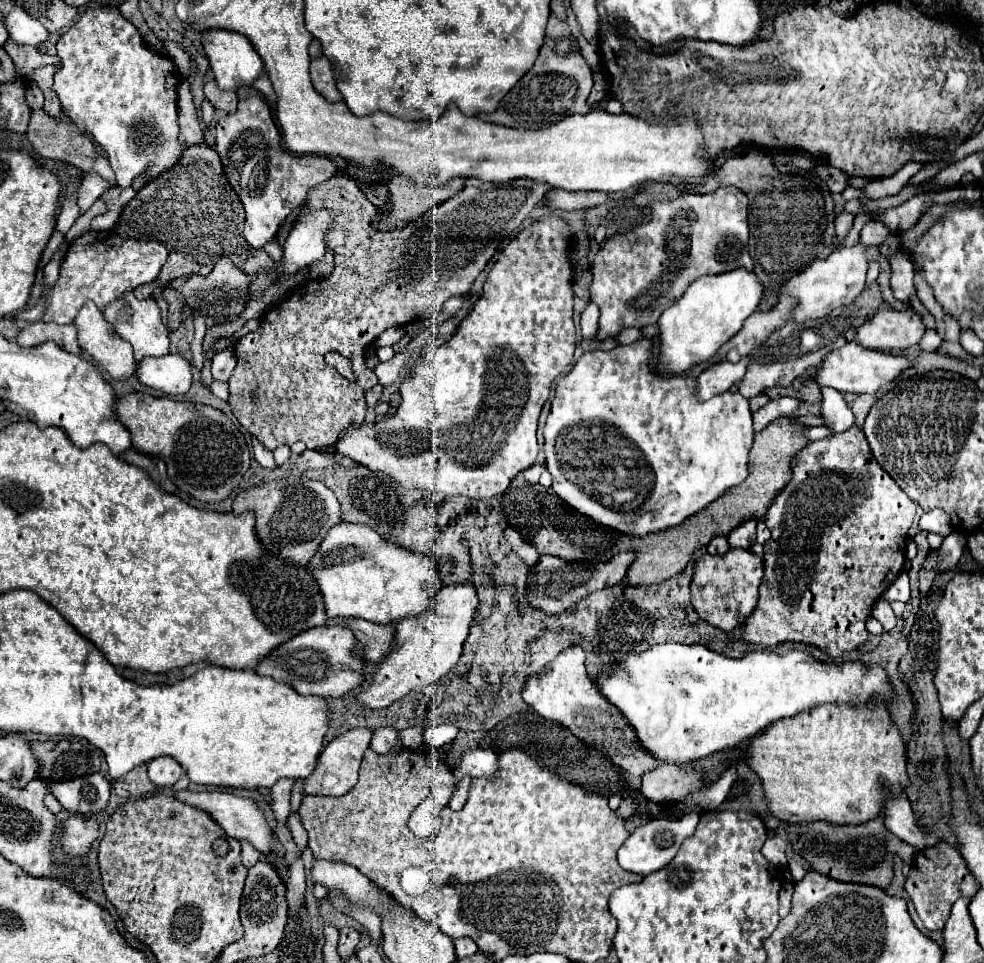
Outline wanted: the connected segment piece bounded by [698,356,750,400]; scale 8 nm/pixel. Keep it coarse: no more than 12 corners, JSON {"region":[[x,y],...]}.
{"region":[[750,358],[722,360],[698,376],[698,398],[730,390],[744,378]]}

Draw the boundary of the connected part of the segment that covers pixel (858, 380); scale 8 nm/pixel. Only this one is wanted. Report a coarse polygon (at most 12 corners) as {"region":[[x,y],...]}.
{"region":[[850,342],[814,376],[838,392],[876,394],[914,366]]}

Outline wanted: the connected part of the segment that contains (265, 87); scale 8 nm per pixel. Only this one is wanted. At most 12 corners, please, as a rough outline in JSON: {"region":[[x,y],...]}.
{"region":[[268,76],[254,80],[256,90],[260,90],[268,102],[276,102],[274,88]]}

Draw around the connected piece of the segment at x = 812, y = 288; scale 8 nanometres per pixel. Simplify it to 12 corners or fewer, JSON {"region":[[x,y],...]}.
{"region":[[869,220],[858,244],[798,272],[780,294],[794,322],[824,318],[864,290],[866,250],[890,230]]}

